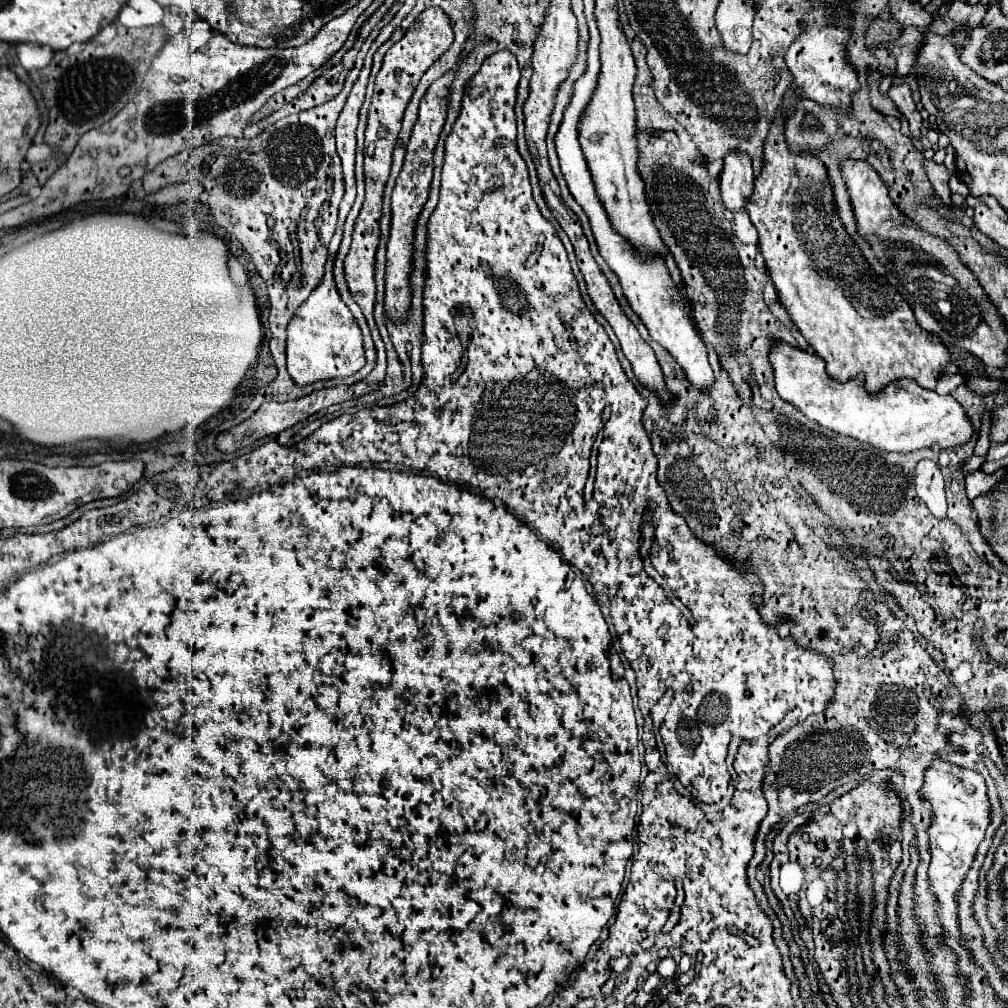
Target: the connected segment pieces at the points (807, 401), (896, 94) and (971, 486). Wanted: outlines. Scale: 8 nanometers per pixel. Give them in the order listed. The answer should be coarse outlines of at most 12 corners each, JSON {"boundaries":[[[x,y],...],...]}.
{"boundaries":[[[772,343],[776,391],[822,427],[912,453],[968,443],[952,395],[912,381],[868,395]],[[910,85],[890,87],[888,97],[910,123],[910,135],[920,139],[922,117]],[[1004,469],[986,475],[982,471],[966,477],[966,495],[974,499],[994,487],[996,475]]]}

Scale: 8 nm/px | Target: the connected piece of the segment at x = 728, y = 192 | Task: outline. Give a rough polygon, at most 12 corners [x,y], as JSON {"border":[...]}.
{"border":[[728,155],[720,195],[728,211],[744,211],[754,191],[748,155]]}

